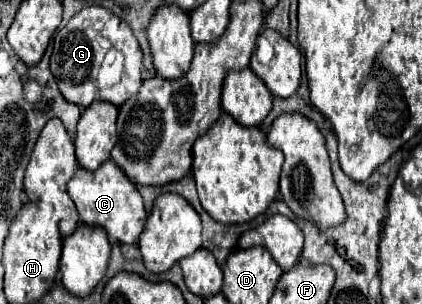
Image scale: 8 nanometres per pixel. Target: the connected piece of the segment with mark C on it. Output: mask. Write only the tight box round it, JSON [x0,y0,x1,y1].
[68,159,146,245]

